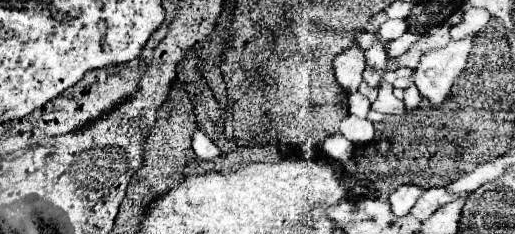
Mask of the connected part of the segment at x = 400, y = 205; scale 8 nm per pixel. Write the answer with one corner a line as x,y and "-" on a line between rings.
399,186
391,196
389,196
389,202
391,202
391,212
395,216
405,216
409,214
409,210
413,208
413,204
417,202
417,198
423,194
421,188
417,186

